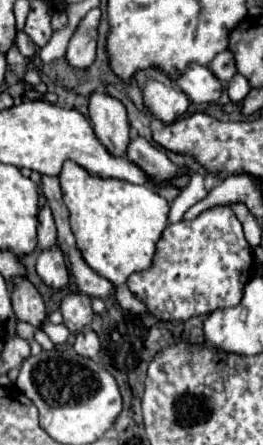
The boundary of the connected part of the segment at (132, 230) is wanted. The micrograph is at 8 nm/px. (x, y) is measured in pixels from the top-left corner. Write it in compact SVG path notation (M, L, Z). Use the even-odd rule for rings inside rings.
M67 160L63 164L61 170L61 190L63 190L63 200L65 206L69 208L71 216L71 230L75 234L77 240L77 248L81 250L85 262L101 276L105 276L107 280L111 280L117 288L117 292L121 294L121 306L129 312L133 312L135 316L147 316L147 308L145 304L141 304L131 292L127 292L127 278L133 272L141 272L145 268L153 266L153 254L155 254L155 246L157 240L161 238L161 232L167 228L169 224L169 202L159 196L153 188L149 186L137 186L137 184L129 184L123 180L113 180L113 178L97 178L87 174L79 164Z

